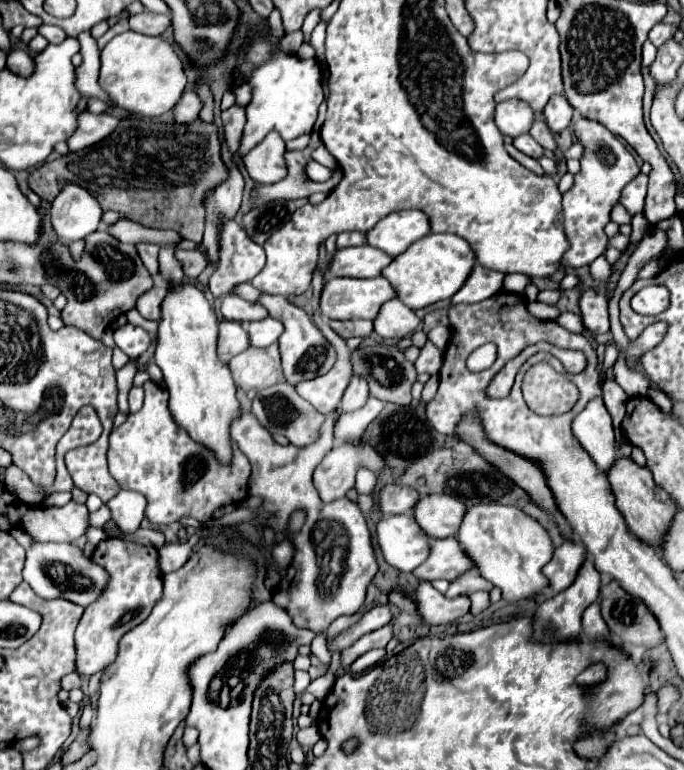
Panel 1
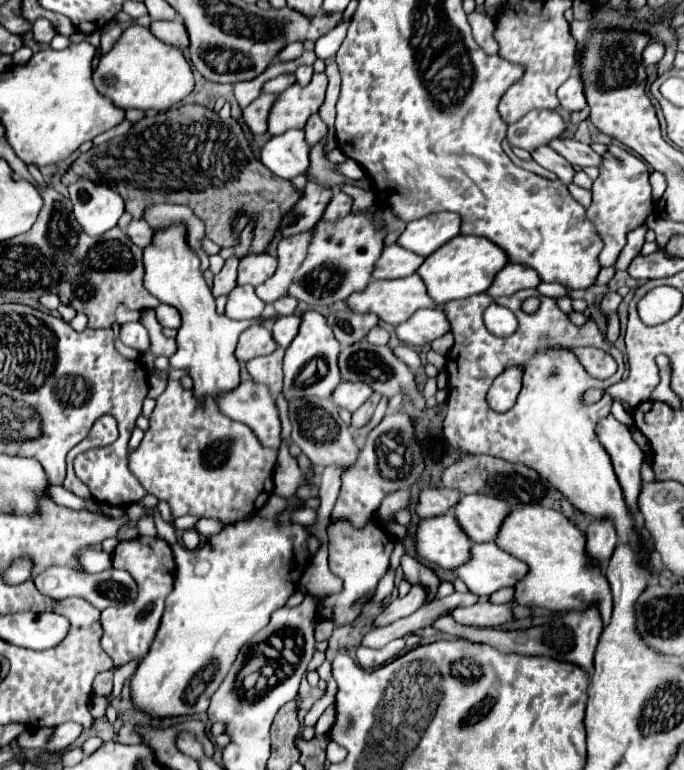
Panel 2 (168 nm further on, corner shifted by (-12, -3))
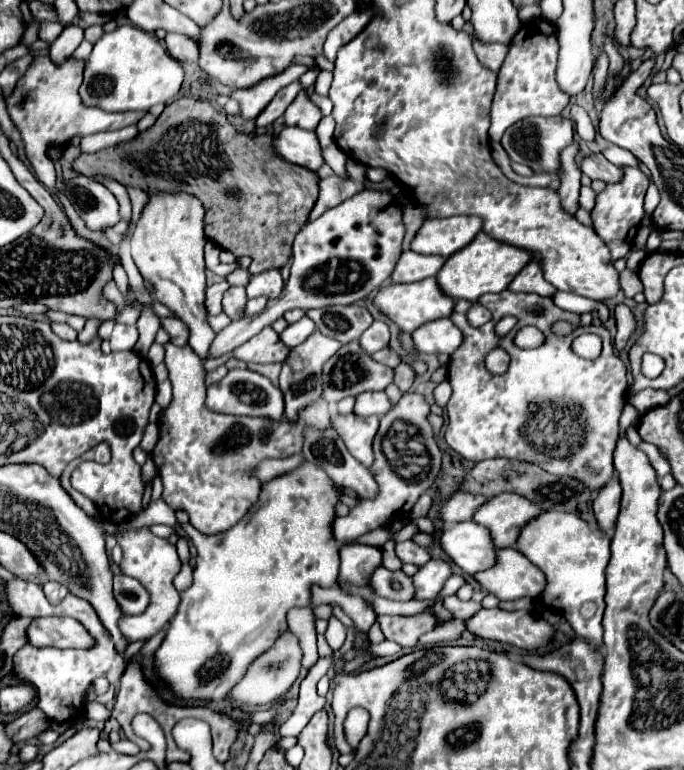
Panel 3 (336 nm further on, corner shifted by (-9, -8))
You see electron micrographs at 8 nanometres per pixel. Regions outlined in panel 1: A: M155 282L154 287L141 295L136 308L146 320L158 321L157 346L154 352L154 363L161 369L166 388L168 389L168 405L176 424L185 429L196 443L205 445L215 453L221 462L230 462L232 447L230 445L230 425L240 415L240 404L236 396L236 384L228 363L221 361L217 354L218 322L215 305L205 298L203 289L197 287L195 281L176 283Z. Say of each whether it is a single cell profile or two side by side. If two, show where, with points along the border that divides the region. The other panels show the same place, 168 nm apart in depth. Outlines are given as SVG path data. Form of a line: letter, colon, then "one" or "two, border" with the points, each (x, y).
A: two, border (165, 283), (166, 292), (160, 304), (161, 315), (158, 322)

